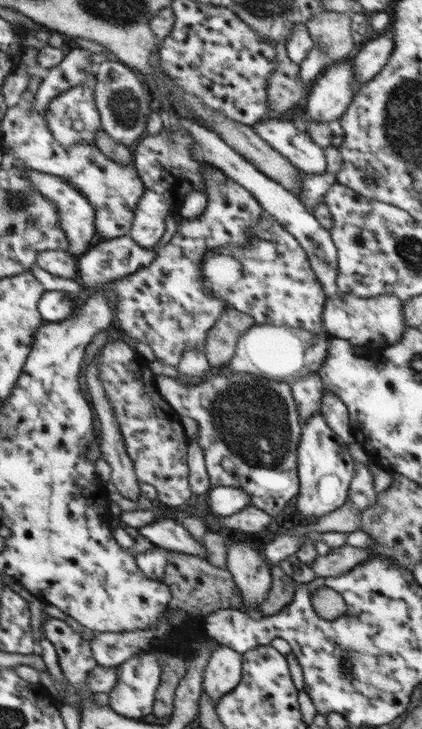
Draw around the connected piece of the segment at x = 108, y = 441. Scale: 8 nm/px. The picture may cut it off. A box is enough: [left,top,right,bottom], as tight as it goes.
[87,354,142,502]

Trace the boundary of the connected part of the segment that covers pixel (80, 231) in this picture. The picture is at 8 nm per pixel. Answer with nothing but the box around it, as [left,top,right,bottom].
[7,158,98,254]

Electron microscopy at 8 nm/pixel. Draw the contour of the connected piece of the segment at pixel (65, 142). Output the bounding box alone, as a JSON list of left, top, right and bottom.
[44,80,102,148]

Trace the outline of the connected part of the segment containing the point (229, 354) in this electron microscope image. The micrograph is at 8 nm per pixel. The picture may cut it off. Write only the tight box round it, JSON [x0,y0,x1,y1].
[204,306,255,366]

